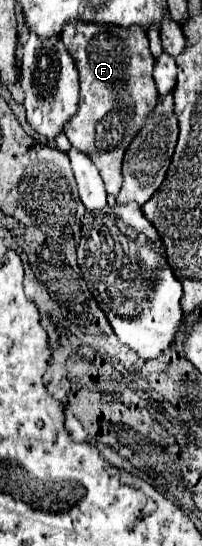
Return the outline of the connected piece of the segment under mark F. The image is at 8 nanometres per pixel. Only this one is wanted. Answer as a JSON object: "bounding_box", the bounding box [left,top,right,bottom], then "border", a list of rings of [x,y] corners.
{"bounding_box":[59,22,159,196],"border":[[[67,22],[59,36],[75,58],[81,76],[79,110],[63,132],[73,148],[93,160],[101,172],[107,194],[115,196],[121,190],[123,154],[159,98],[151,74],[155,58],[149,52],[147,34],[141,26],[119,28],[95,22]]]}

